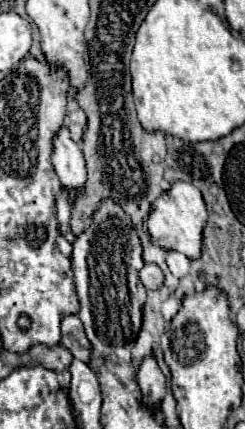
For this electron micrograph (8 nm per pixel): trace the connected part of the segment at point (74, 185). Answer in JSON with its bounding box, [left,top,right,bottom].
[52,125,86,193]

